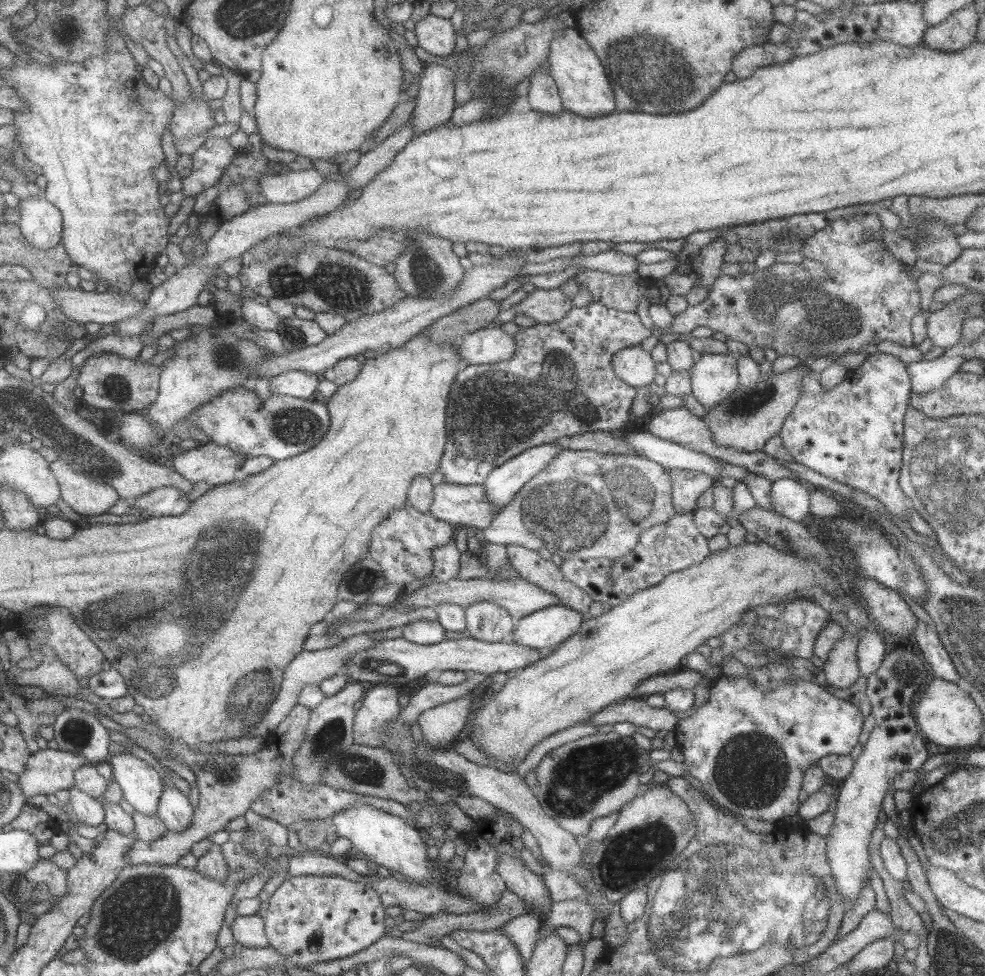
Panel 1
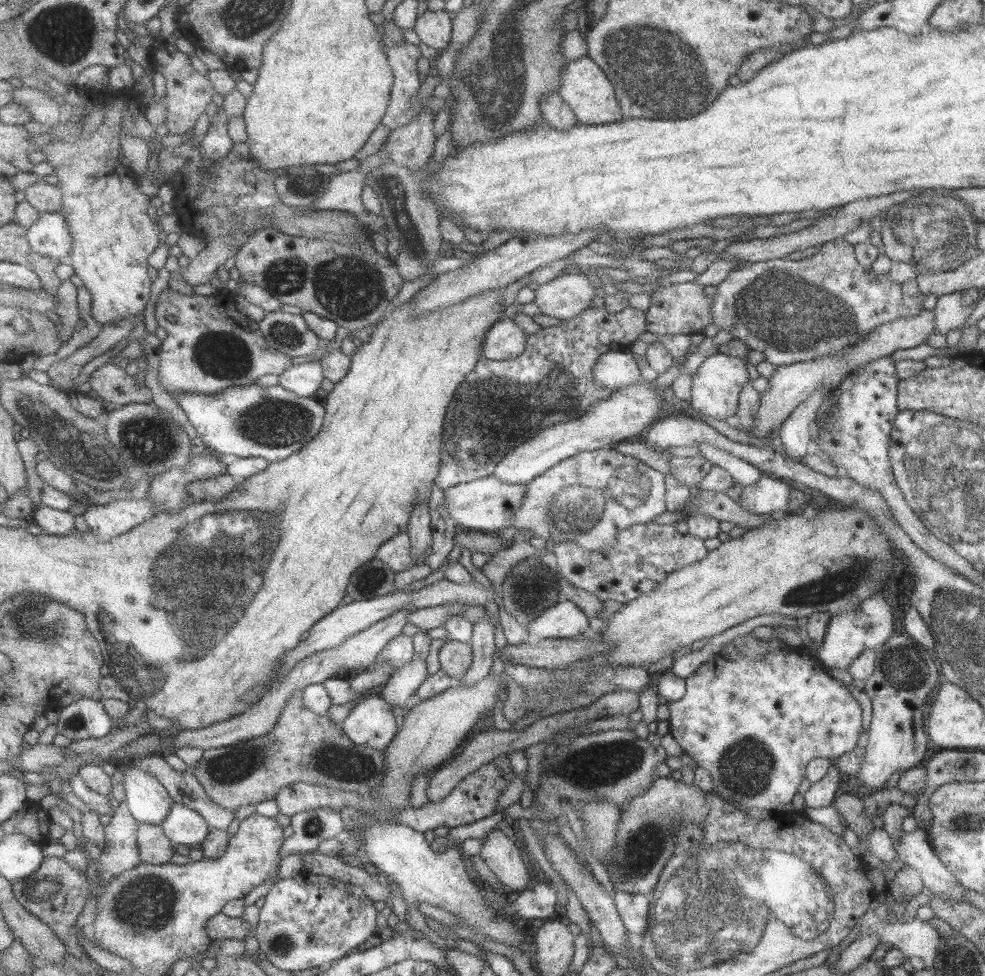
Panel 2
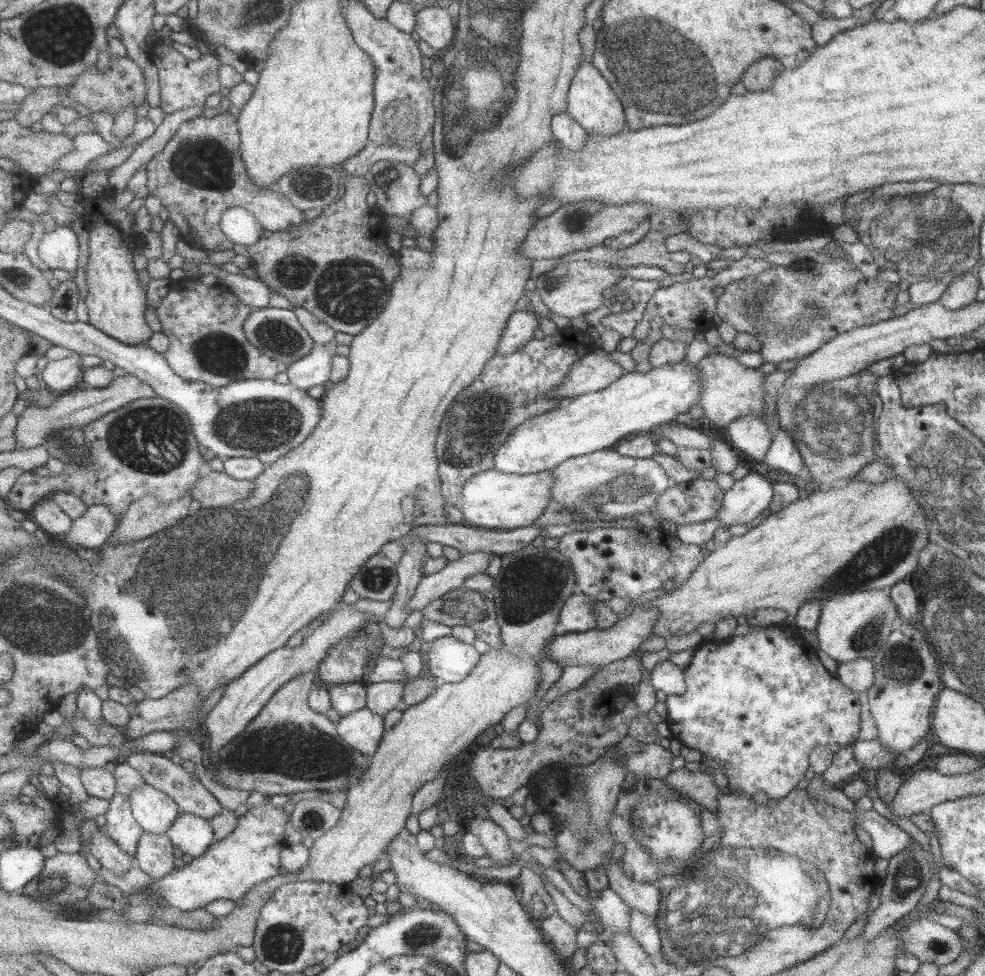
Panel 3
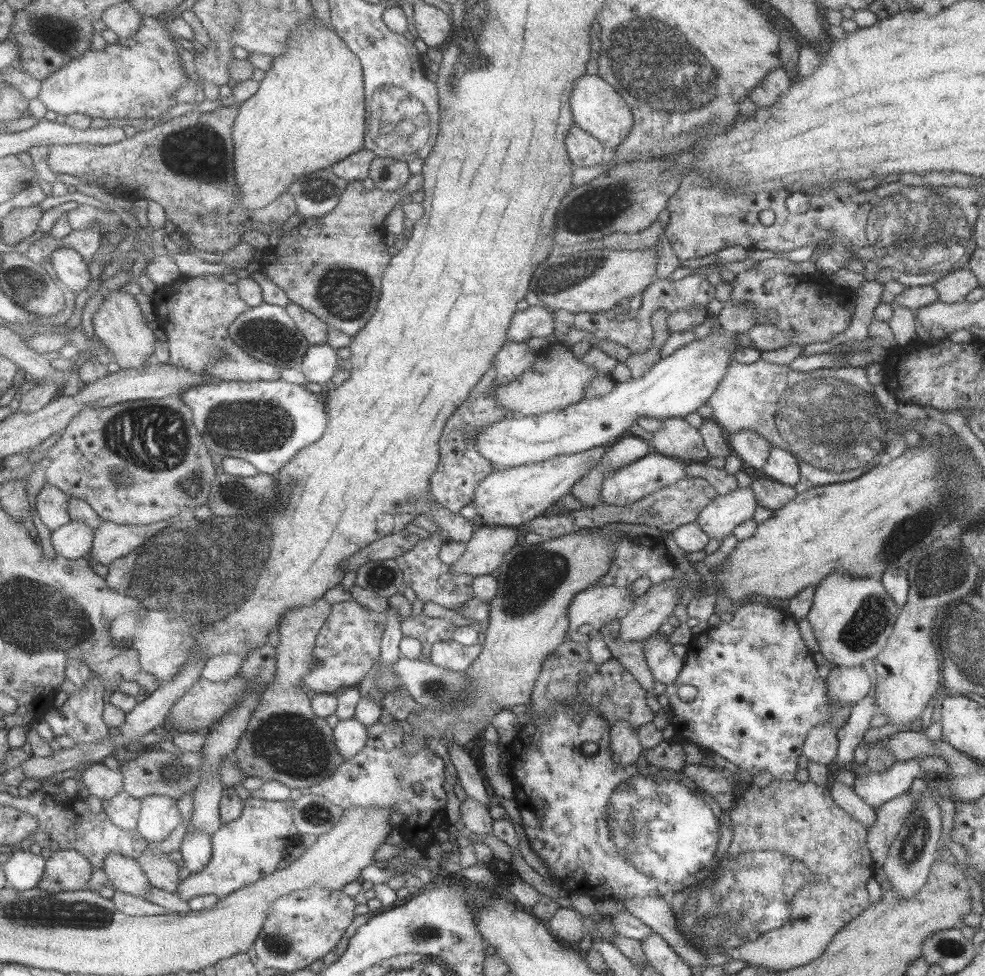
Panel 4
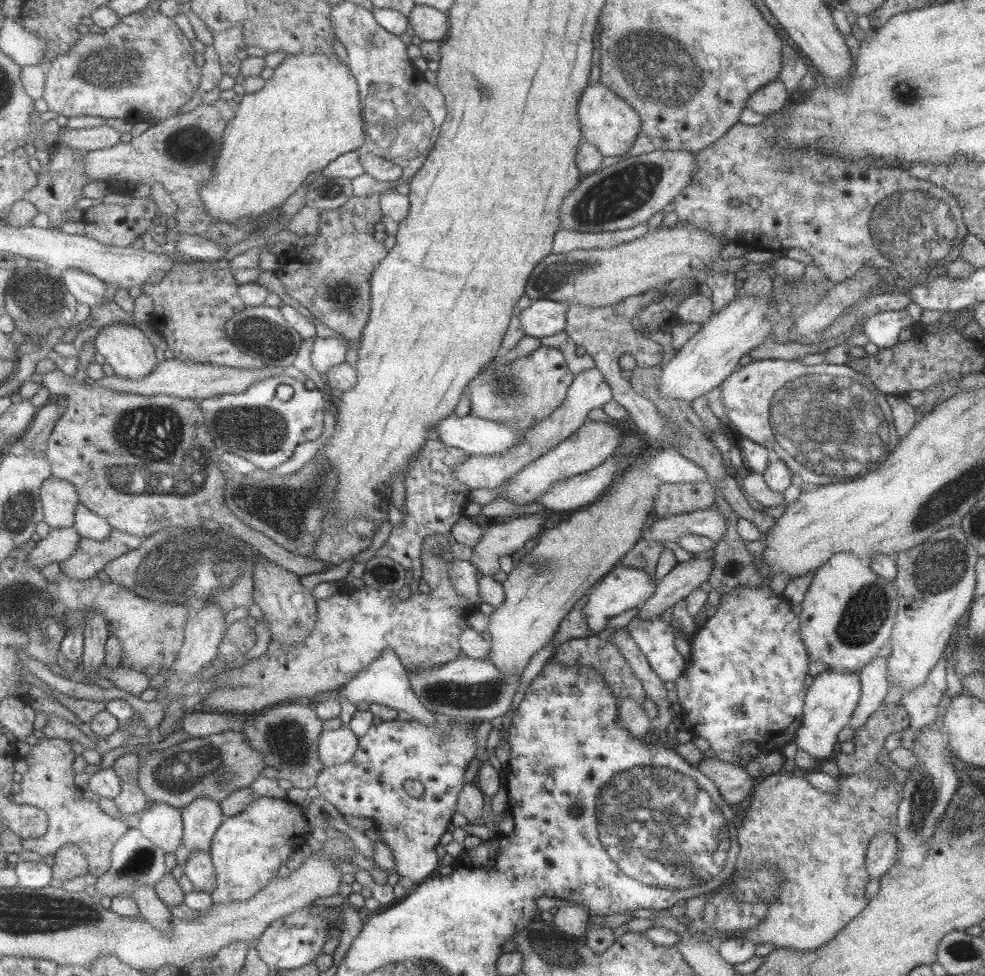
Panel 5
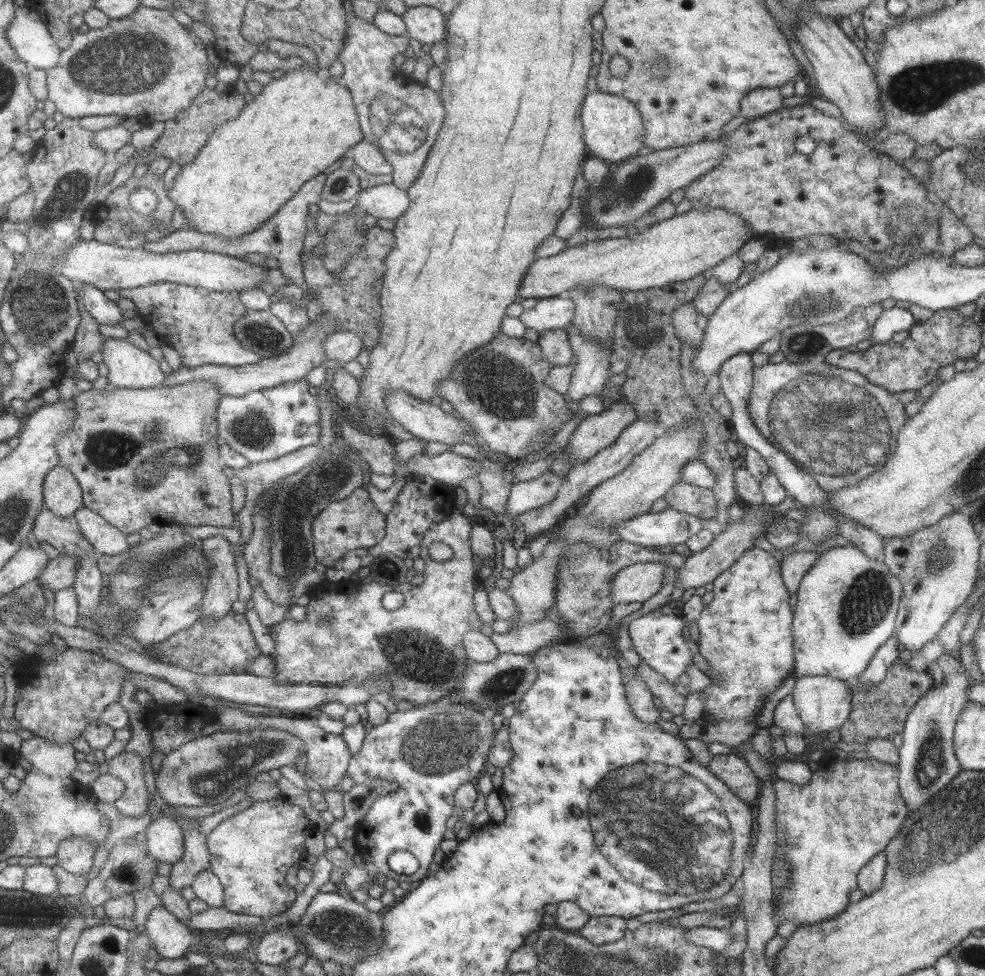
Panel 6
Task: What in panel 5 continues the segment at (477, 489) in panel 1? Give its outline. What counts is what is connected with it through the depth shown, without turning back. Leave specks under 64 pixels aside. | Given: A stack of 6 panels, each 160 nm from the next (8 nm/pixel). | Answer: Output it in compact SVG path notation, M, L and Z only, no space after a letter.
M587 420L571 436L567 436L563 442L559 442L539 458L526 464L519 472L507 478L510 480L509 483L505 484L503 481L497 488L500 493L495 500L503 498L510 501L515 507L535 503L541 494L549 492L549 486L553 485L554 482L587 472L599 466L606 458L611 457L613 451L619 446L619 441L622 440L621 429L621 426L611 426L605 422Z

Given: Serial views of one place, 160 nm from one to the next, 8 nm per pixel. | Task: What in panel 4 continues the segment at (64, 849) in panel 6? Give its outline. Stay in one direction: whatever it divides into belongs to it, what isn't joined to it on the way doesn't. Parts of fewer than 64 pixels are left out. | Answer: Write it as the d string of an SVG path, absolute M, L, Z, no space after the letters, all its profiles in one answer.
M77 850L52 852L46 864L45 877L38 887L41 890L58 893L88 889L94 868L81 852Z

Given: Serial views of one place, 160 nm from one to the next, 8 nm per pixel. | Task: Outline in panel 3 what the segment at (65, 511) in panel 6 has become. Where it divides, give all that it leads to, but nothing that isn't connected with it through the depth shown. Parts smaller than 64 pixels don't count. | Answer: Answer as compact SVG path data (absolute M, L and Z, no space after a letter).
M48 498L37 504L29 517L34 520L40 529L45 531L49 538L67 534L74 523L73 518Z

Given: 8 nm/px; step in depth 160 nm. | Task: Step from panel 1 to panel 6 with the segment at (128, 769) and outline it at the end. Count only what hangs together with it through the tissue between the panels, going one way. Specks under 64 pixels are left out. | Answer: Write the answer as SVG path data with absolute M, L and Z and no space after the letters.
M157 817L146 827L147 853L157 862L173 865L183 857L182 827L177 820Z

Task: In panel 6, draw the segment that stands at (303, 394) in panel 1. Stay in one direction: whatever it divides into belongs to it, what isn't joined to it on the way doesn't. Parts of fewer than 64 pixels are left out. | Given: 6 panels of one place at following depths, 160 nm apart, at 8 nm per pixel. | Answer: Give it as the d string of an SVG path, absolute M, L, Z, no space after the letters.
M348 328L331 333L323 343L323 352L327 360L333 360L340 366L353 361L364 346L361 337Z

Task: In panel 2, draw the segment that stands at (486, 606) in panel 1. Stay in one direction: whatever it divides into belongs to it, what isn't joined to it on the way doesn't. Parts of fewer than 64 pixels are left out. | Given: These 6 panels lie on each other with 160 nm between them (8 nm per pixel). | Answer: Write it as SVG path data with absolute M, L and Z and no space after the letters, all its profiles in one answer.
M489 615L472 623L472 636L469 643L472 663L462 679L454 682L453 686L473 684L489 673L489 667L492 663L491 658L493 658L493 651L495 651L493 631L493 623Z

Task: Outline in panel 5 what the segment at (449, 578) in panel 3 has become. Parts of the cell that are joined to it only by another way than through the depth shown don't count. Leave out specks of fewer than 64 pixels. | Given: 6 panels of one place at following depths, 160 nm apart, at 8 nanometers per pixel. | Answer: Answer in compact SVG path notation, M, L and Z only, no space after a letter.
M547 510L523 514L508 518L499 525L489 526L471 549L468 564L478 568L485 576L494 575L498 569L497 559L505 555L515 556L522 550L525 540L531 540L544 530L545 520L552 513Z

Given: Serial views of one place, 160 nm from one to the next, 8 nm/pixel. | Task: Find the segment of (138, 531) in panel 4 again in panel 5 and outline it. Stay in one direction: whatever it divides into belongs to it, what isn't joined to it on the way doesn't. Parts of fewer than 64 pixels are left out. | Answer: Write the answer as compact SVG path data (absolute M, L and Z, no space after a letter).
M112 529L109 538L98 540L82 538L79 548L62 563L60 570L68 578L87 580L103 572L109 562L119 558L123 553L137 549L142 537L127 534L122 530Z

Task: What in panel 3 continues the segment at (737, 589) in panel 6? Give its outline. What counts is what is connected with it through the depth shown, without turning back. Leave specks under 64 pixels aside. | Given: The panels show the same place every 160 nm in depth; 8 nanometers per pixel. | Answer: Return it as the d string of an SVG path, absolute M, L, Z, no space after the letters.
M786 623L769 624L766 626L751 625L751 630L743 636L736 636L731 640L725 640L717 644L712 639L705 639L700 642L692 652L692 656L684 664L683 676L686 689L683 694L666 695L666 718L670 737L674 737L693 750L698 750L700 754L714 758L721 765L721 772L727 777L728 785L724 791L737 792L751 797L757 790L764 792L769 799L783 798L788 792L795 789L797 782L803 779L803 773L808 768L808 754L812 748L821 745L834 753L838 748L846 744L853 744L858 739L859 732L859 700L858 693L849 690L838 678L829 673L817 658L816 650L809 645L798 631L797 626L790 626Z

